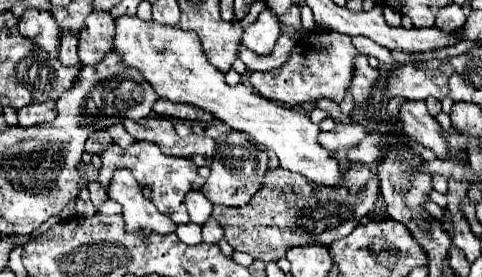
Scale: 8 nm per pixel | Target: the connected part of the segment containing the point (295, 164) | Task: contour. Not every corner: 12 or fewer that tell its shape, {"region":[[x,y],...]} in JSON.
{"region":[[118,17],[114,49],[160,97],[212,113],[280,167],[358,193],[306,113],[230,87],[196,33]]}

